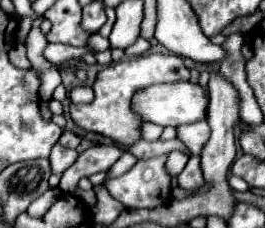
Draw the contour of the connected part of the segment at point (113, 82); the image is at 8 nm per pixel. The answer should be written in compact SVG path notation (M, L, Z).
M147 53L141 57L133 57L127 61L119 61L119 63L111 63L109 67L105 67L103 71L97 73L95 83L93 83L93 101L87 105L79 105L79 103L71 103L69 105L69 115L73 119L73 123L77 127L81 127L83 131L91 131L91 133L99 133L103 137L113 139L117 145L129 149L129 145L133 145L137 139L141 139L141 125L143 119L133 119L133 95L137 89L145 89L149 85L157 85L157 83L173 83L173 81L189 81L191 73L183 63L183 57L179 55L161 55L161 53Z

